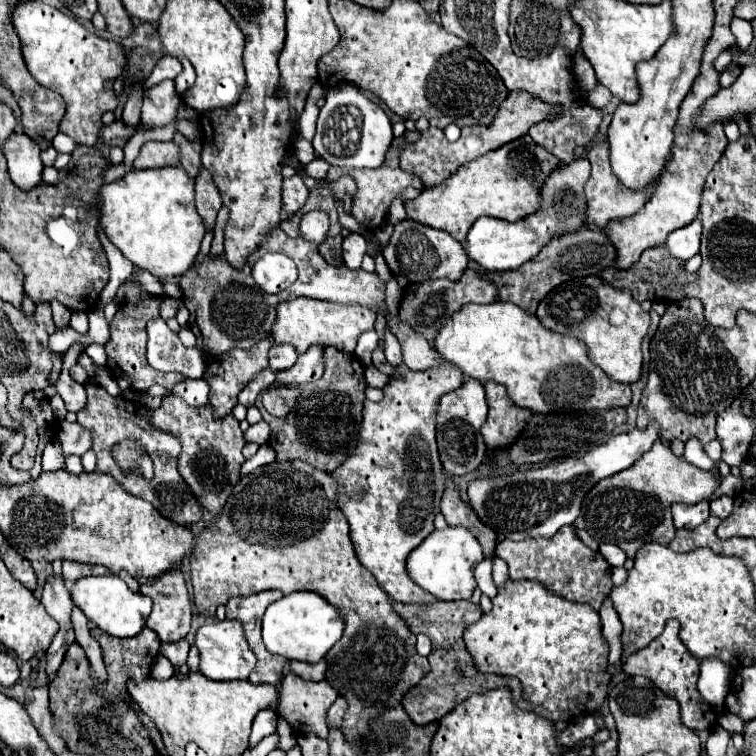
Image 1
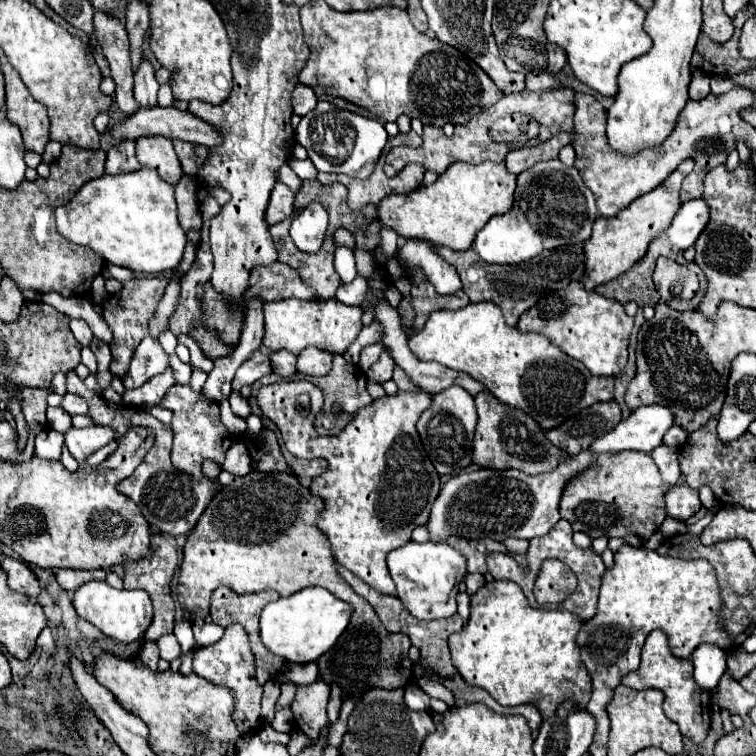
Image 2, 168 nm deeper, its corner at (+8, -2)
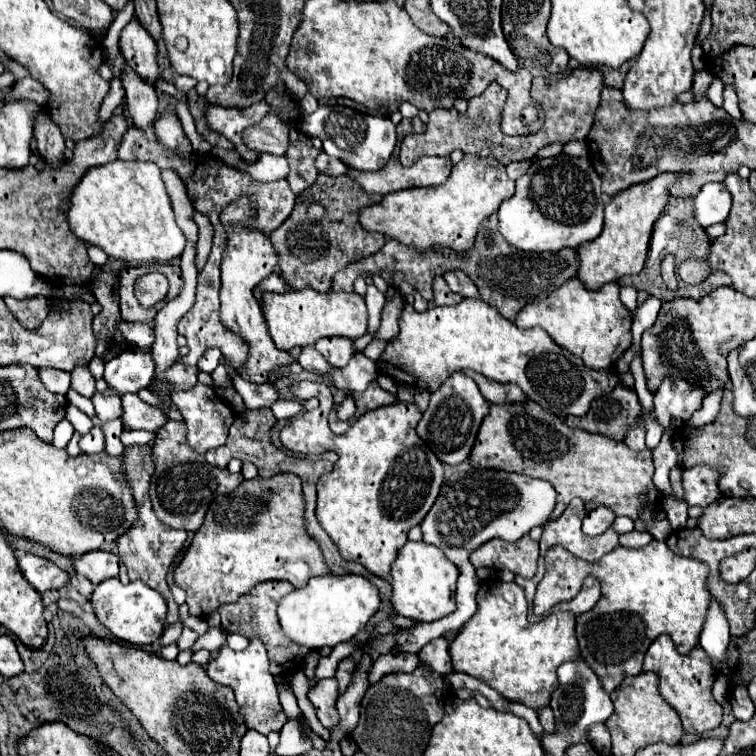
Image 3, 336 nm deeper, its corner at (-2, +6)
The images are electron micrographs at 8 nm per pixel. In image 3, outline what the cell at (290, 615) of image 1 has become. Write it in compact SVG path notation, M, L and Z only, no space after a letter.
M325 574L311 578L309 584L301 590L293 590L279 602L279 622L289 640L295 640L301 646L319 650L323 646L337 646L341 642L357 636L371 616L379 610L381 596L379 588L361 574Z

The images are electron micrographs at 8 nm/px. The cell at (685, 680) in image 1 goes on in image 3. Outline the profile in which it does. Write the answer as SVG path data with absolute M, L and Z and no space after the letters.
M659 636L647 650L643 670L651 670L659 676L659 692L663 700L675 708L683 722L683 730L689 734L703 734L707 730L713 730L719 726L723 708L715 702L711 688L715 682L715 670L709 662L709 656L703 652L703 648L693 648L689 654L681 656L669 636Z

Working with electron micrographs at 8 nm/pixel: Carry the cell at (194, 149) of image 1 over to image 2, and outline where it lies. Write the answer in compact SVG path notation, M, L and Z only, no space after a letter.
M173 140L175 152L179 156L181 168L187 176L195 176L197 168L203 164L203 158L207 156L207 146L193 146L189 142L181 142L181 140Z

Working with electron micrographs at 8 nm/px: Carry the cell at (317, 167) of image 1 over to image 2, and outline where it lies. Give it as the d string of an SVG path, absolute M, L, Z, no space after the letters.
M283 164L281 166L281 172L277 174L277 180L283 182L283 184L287 184L293 192L297 192L301 188L301 178L289 168L289 164Z

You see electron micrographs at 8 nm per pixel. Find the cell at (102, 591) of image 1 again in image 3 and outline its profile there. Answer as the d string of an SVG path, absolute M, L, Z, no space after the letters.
M111 578L101 582L93 596L91 596L91 604L95 610L95 616L99 618L99 622L119 640L125 640L129 644L135 646L149 646L155 644L163 630L165 630L165 616L167 616L167 604L163 600L163 596L159 596L159 592L147 588L143 582L129 582L127 586L123 586L119 582L119 578Z

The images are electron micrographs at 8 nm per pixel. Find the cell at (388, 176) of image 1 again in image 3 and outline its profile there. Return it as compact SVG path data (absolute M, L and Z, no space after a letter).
M395 152L385 168L377 172L351 170L349 176L359 180L359 184L367 192L389 194L389 192L399 192L405 188L439 186L447 180L451 168L453 168L453 162L449 156L425 156L423 160L417 160L413 166L405 168L401 166L399 156Z

